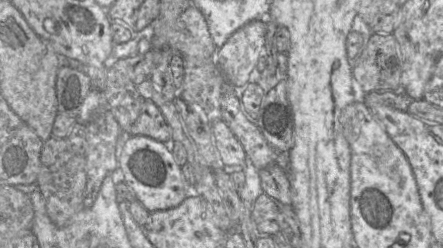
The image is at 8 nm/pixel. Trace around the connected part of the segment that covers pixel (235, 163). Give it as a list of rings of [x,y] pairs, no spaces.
[[[218,120],[210,124],[214,143],[224,164],[225,171],[230,174],[235,170],[243,170],[247,156],[230,128],[223,120]]]

